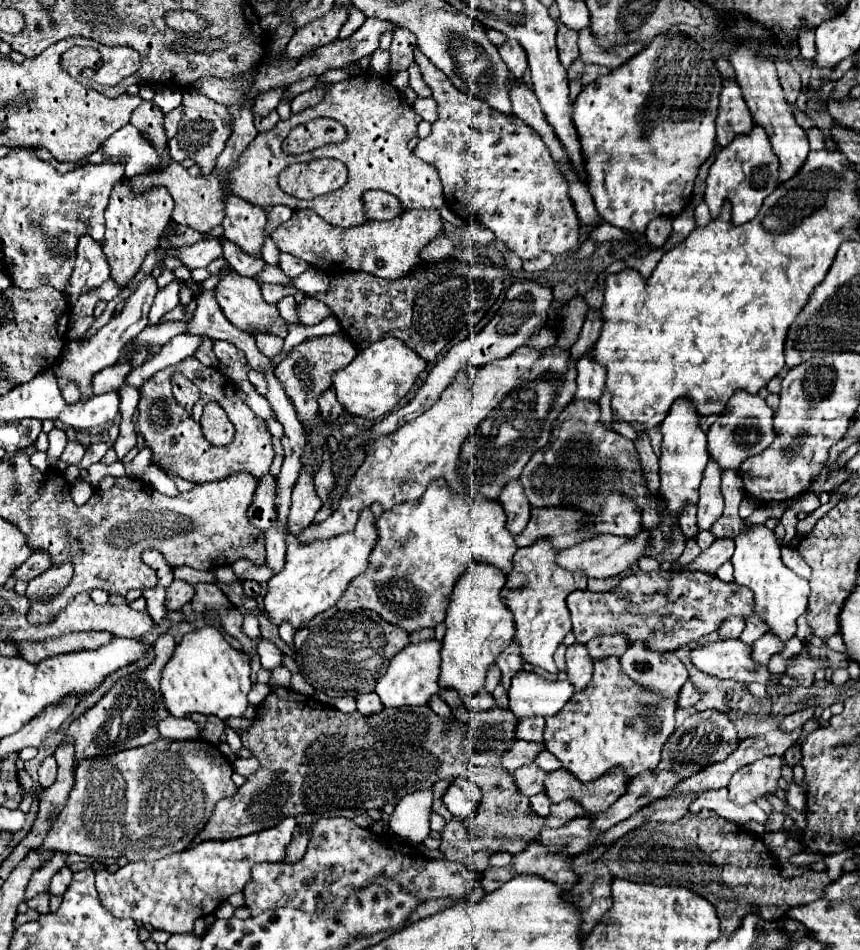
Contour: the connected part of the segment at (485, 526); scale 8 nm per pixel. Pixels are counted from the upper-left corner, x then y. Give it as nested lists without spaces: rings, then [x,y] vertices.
[[[432,481],[426,493],[418,501],[396,505],[392,511],[382,513],[376,523],[378,527],[378,543],[372,549],[372,557],[368,559],[368,569],[354,577],[352,585],[338,601],[340,611],[356,611],[370,609],[376,611],[384,621],[392,621],[392,625],[404,629],[408,635],[426,627],[436,627],[446,617],[446,607],[458,577],[468,573],[468,565],[488,563],[498,567],[504,575],[512,571],[512,555],[516,553],[514,537],[506,529],[506,513],[498,501],[466,501],[464,497],[454,497],[448,491],[446,481]]]

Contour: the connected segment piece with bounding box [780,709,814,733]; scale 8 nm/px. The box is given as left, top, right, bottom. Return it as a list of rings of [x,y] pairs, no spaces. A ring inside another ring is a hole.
[[[802,709],[800,713],[792,713],[792,715],[788,715],[788,717],[784,717],[784,721],[780,723],[780,729],[782,731],[796,731],[796,729],[800,729],[808,719],[812,719],[814,717],[814,709]]]

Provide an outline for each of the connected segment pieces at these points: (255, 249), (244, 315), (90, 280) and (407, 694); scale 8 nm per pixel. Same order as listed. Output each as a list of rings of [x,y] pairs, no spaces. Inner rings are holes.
[[[228,195],[226,203],[226,217],[222,221],[224,225],[224,237],[238,245],[244,253],[260,257],[260,249],[264,243],[264,229],[266,229],[268,213],[252,203],[242,201],[240,197]]]
[[[226,267],[222,271],[222,281],[218,283],[218,289],[216,289],[216,297],[218,297],[218,303],[224,311],[224,315],[228,317],[228,321],[232,325],[236,325],[238,329],[248,329],[248,331],[260,331],[260,333],[268,333],[268,335],[276,335],[276,337],[286,337],[288,335],[288,327],[284,325],[282,319],[278,319],[278,309],[276,305],[270,305],[262,299],[262,293],[260,293],[260,285],[250,279],[250,277],[242,277],[238,273],[226,273],[230,267]]]
[[[80,237],[76,265],[64,291],[70,307],[74,307],[74,303],[82,293],[100,287],[108,277],[110,277],[110,265],[102,253],[100,243],[96,243],[90,237]]]
[[[432,639],[418,645],[408,645],[390,661],[388,671],[376,683],[374,693],[388,709],[428,705],[428,699],[432,697],[432,693],[438,691],[438,675],[440,675],[440,641]]]

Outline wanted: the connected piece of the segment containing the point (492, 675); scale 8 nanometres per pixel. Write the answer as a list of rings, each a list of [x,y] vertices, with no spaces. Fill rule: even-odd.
[[[494,663],[494,665],[490,665],[488,675],[486,675],[486,691],[492,693],[498,683],[500,683],[500,669],[498,669],[498,665]]]

